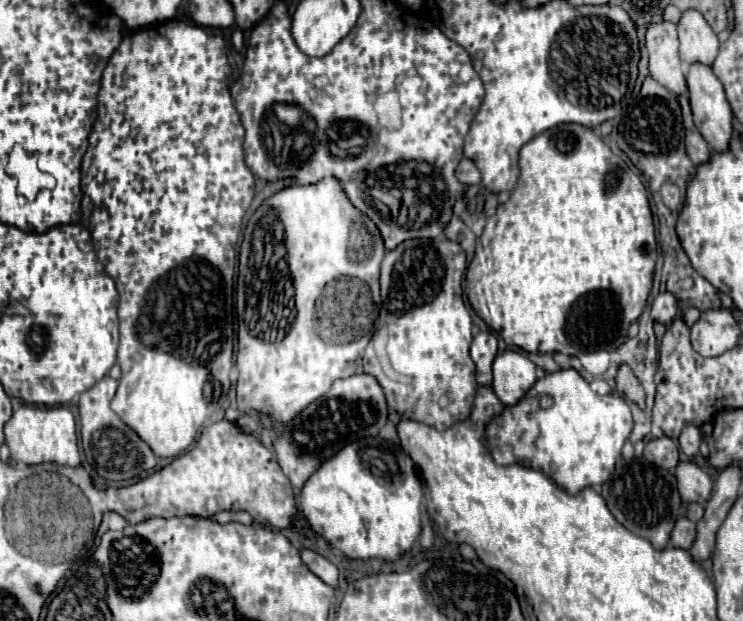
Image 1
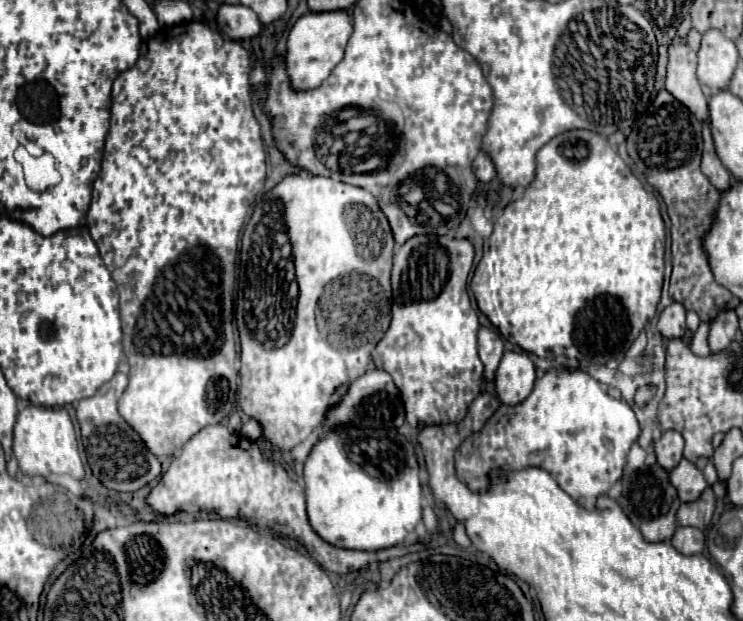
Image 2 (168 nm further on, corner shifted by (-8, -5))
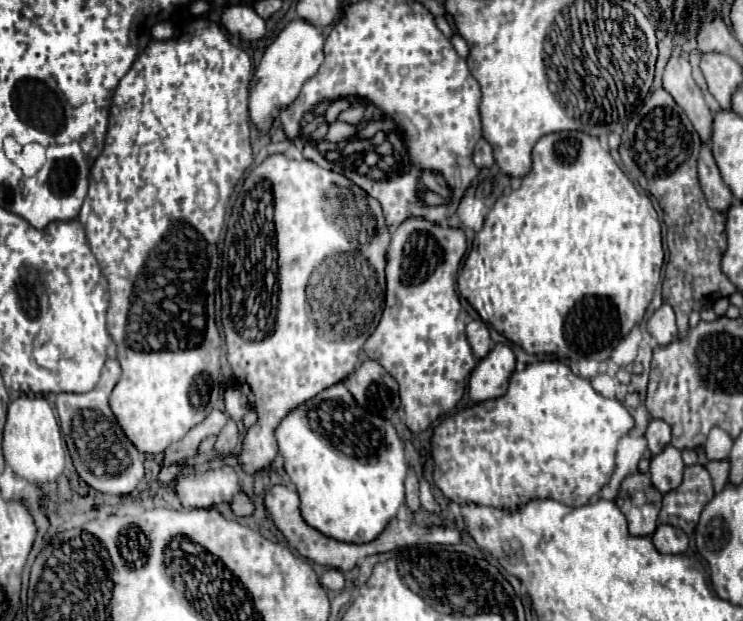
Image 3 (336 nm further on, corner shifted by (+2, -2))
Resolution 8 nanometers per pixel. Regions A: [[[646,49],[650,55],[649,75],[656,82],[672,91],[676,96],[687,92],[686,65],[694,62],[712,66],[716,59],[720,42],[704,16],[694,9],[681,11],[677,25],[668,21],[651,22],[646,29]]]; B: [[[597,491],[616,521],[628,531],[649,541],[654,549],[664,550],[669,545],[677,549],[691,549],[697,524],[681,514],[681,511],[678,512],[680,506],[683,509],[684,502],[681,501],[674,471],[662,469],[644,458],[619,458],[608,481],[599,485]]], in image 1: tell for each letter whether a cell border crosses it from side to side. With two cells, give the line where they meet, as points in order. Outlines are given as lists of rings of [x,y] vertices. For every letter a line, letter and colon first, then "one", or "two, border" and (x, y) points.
A: two, border (677, 25), (675, 29), (678, 41), (678, 56), (685, 65)
B: two, border (681, 514), (675, 520), (671, 530), (670, 544)

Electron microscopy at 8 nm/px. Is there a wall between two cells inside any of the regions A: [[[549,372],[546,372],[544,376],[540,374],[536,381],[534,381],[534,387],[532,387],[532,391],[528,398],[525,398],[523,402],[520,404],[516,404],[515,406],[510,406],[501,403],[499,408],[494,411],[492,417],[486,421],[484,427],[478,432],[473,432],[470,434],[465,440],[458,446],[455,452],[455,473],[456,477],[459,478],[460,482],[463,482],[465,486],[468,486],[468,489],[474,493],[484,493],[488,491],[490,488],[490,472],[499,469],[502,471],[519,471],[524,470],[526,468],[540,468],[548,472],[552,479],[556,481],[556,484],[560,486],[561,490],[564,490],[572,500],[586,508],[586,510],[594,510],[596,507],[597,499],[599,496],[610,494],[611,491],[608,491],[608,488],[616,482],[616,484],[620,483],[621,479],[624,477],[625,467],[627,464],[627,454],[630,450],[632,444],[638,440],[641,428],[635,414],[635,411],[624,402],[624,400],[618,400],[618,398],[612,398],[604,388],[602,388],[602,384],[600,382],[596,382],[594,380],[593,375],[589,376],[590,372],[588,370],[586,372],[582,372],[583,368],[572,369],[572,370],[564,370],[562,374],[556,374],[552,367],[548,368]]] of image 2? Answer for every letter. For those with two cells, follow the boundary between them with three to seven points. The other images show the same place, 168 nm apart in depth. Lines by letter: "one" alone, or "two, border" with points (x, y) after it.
A: one

